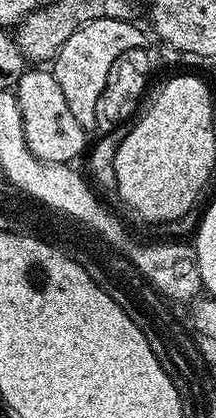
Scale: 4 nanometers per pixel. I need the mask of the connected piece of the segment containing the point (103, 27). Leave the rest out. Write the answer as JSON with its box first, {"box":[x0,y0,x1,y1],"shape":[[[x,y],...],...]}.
{"box":[52,19,146,133],"shape":[[[101,19],[88,21],[58,50],[52,60],[52,70],[56,77],[56,85],[64,93],[64,101],[68,101],[68,110],[75,115],[76,121],[87,133],[96,128],[96,105],[107,84],[108,73],[120,53],[128,49],[142,49],[146,45],[146,35],[138,28],[137,22],[128,19]]]}

